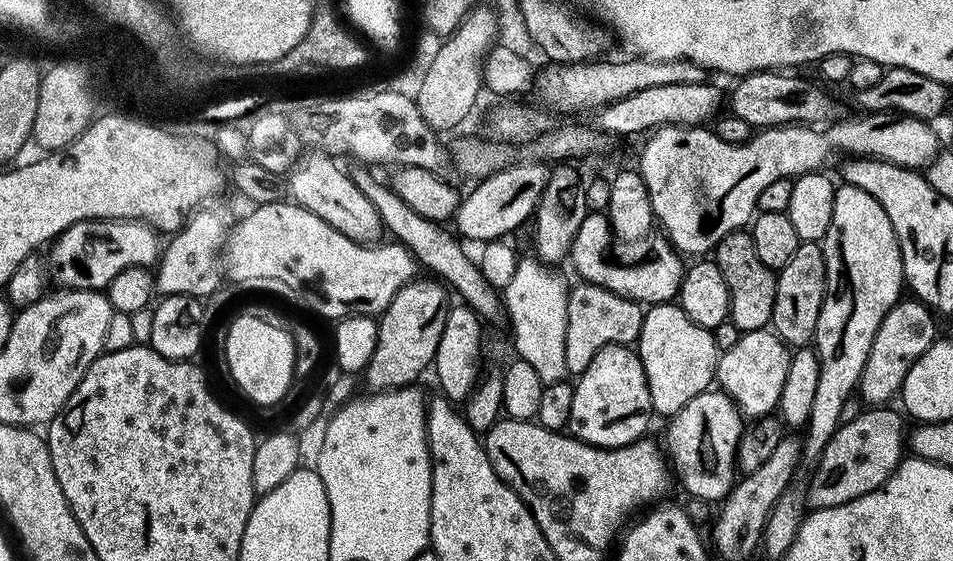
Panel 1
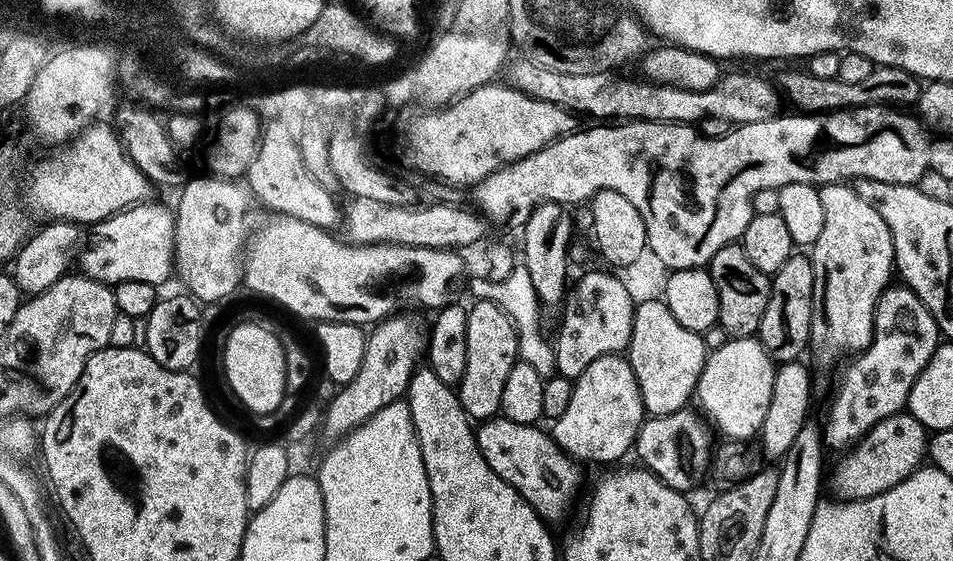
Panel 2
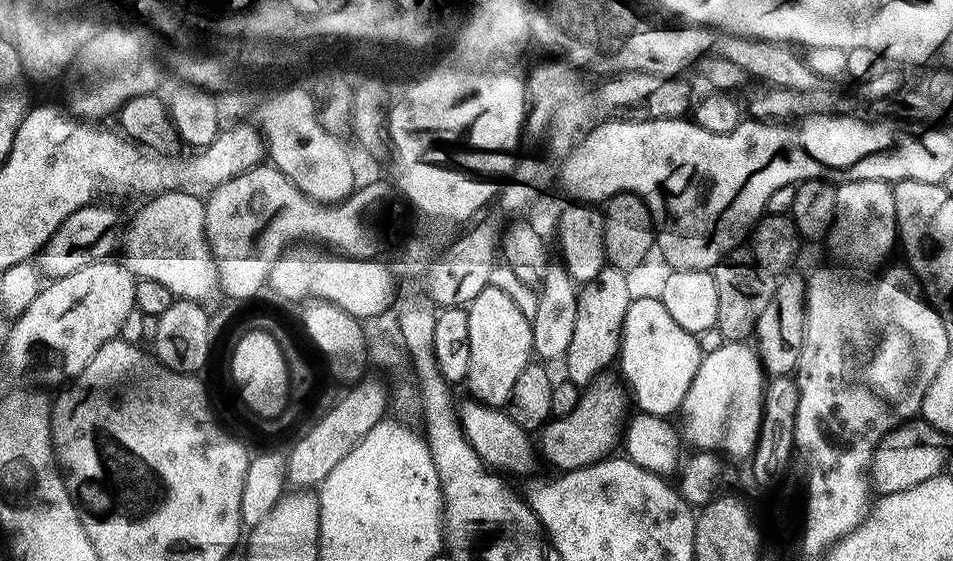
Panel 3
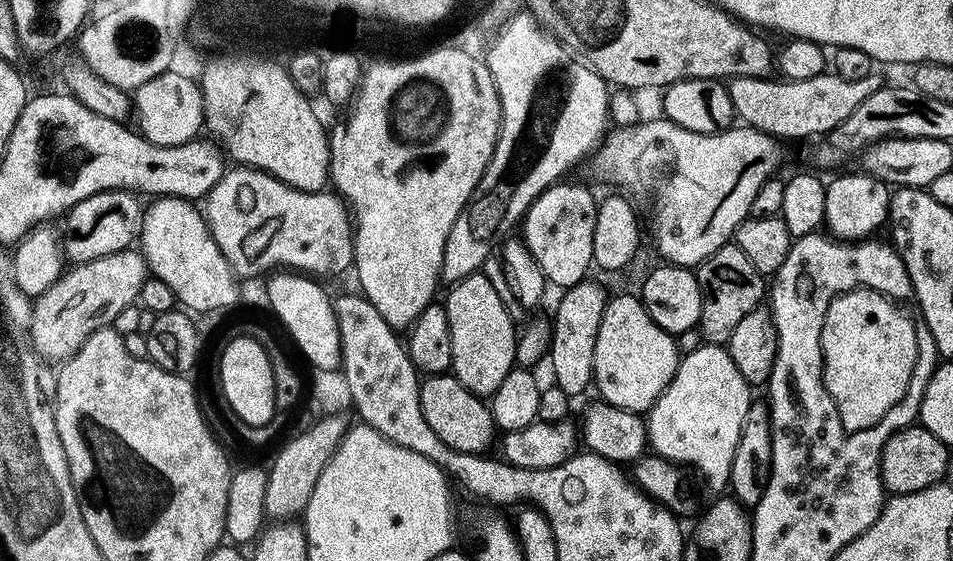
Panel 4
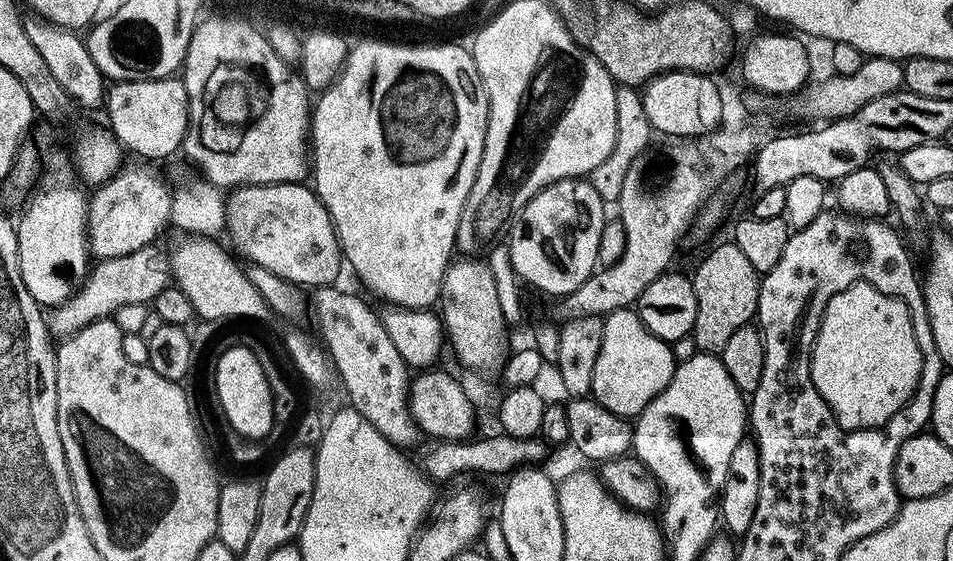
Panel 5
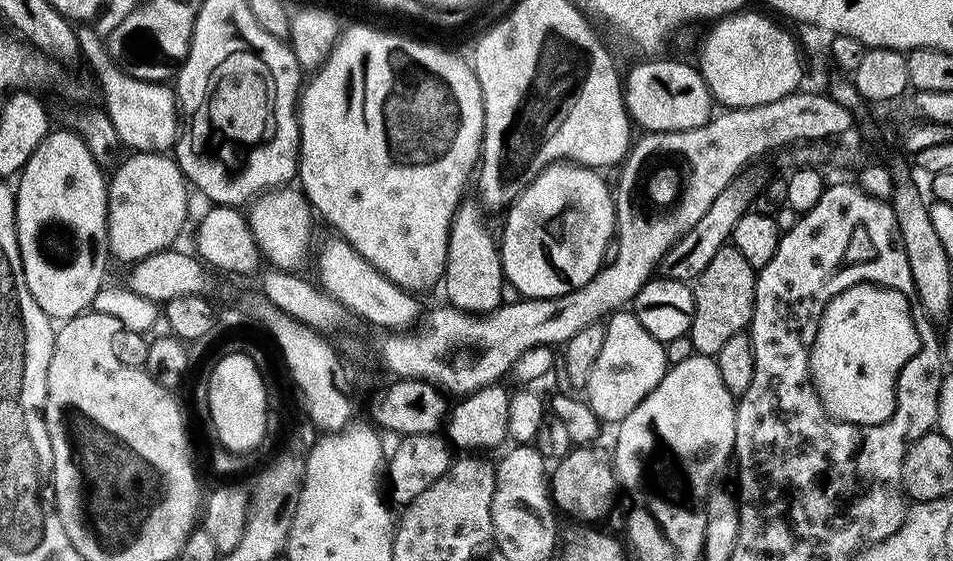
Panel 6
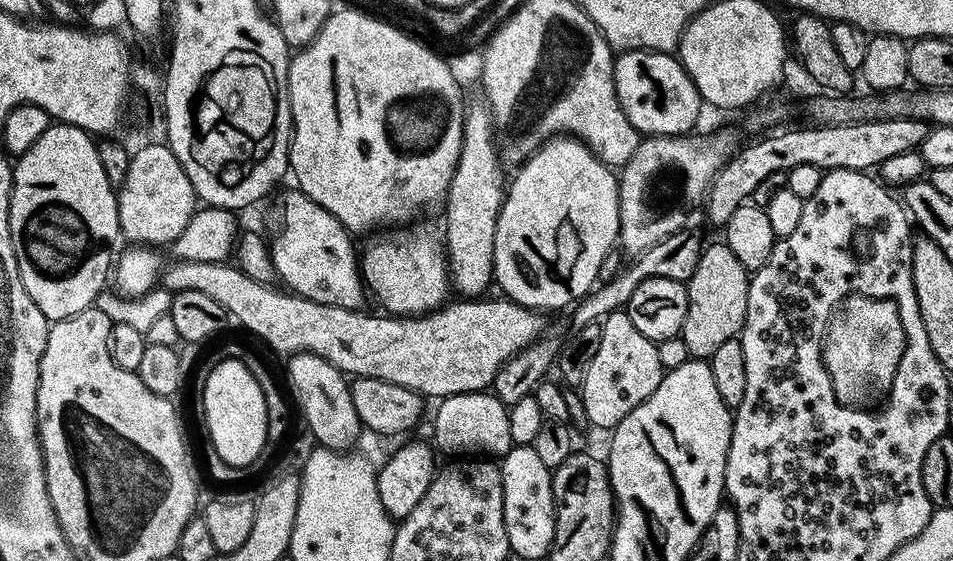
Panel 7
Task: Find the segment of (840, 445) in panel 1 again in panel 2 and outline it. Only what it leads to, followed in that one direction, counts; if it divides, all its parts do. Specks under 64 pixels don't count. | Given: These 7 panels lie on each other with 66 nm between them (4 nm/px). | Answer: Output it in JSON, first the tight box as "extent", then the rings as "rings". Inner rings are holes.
{"extent":[832,410,929,502],"rings":[[[907,410],[882,418],[881,421],[878,421],[863,437],[852,444],[840,456],[845,455],[837,462],[836,469],[832,472],[832,492],[836,495],[833,497],[840,502],[868,500],[872,496],[890,491],[890,489],[901,484],[907,476],[911,476],[913,472],[917,471],[925,463],[929,439],[929,433],[920,425],[918,418],[914,418],[911,412]]]}

